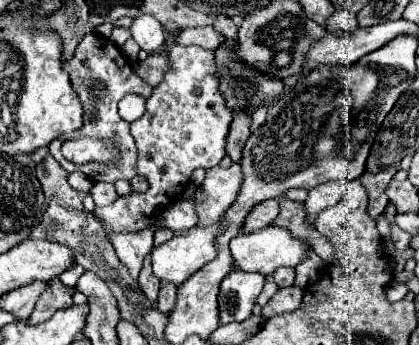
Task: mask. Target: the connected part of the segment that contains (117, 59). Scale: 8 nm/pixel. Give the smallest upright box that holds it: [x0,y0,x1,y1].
[49,34,153,182]

